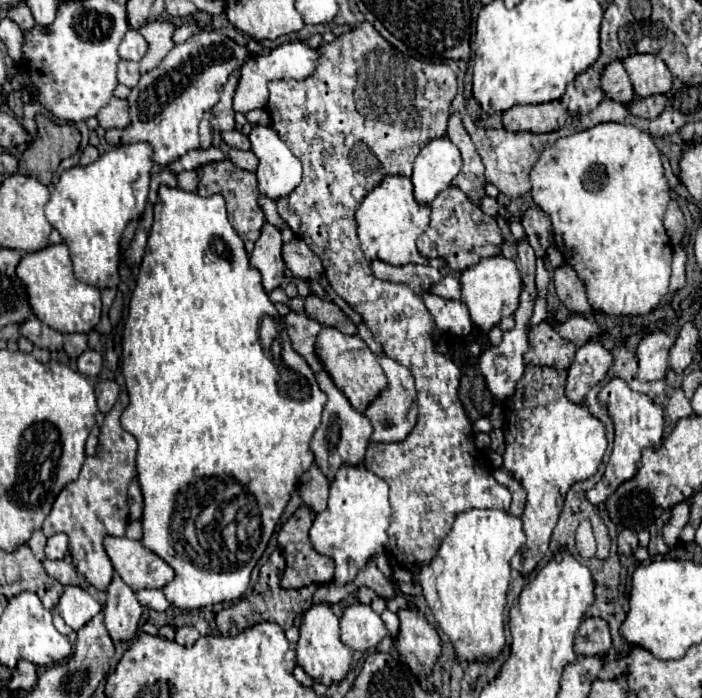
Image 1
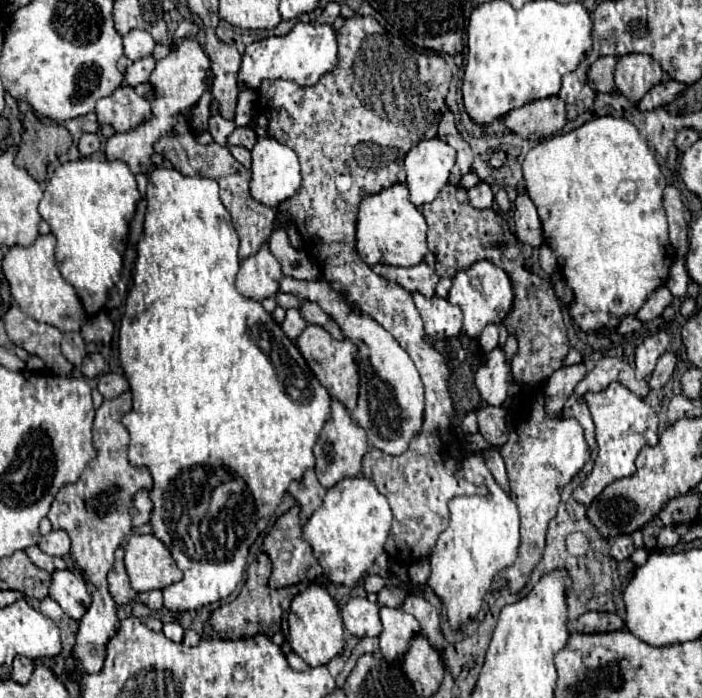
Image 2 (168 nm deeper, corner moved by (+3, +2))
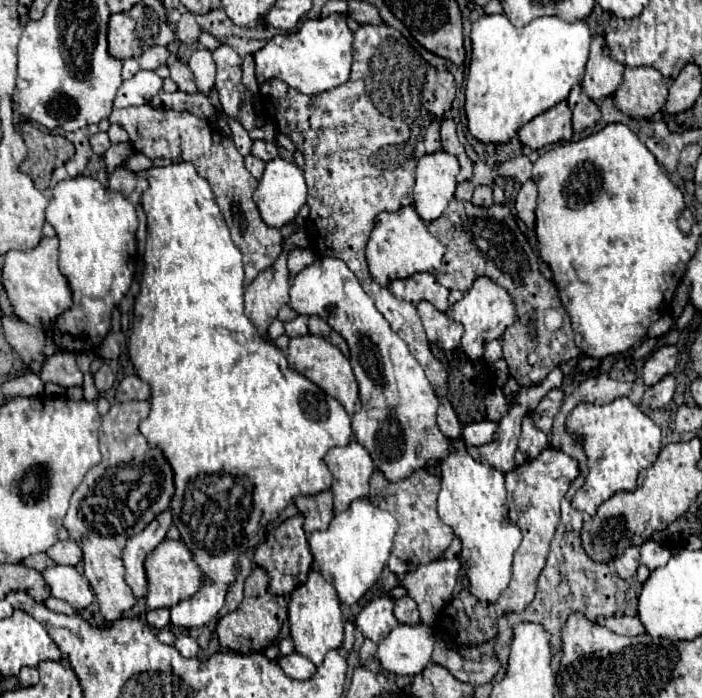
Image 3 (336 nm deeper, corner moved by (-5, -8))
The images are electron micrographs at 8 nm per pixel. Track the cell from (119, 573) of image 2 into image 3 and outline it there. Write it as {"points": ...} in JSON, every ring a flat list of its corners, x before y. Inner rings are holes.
{"points":[[161,512,141,534,133,536,123,552,123,562,127,570,127,584,133,588,135,598,147,594,147,574,145,574,145,558,153,552,167,536,169,526,173,524,171,512]]}

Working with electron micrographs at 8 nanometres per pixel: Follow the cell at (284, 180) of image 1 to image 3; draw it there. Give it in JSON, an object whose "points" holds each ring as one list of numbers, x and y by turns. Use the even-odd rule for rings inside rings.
{"points":[[275,158,271,162,267,162,265,166,265,174,259,180,257,190,253,192,253,200,261,212,261,218,267,226,271,228,283,228,285,224,291,224,299,212,299,208,305,204,307,200,307,186,305,186,305,178,301,168,297,168,297,164,289,164,283,158]]}

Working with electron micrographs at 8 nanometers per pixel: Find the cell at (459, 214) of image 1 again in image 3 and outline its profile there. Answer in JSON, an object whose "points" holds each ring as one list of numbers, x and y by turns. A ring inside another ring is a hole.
{"points":[[453,198,441,218,429,222,429,232,439,238,445,246,445,256,439,272,441,284,449,290,457,288,467,292,475,278,487,276,497,286,505,288,515,302,515,324,507,328,503,342,503,358,509,366,509,376,517,380,519,386,533,386,545,380,545,376,565,360,577,358,581,352,575,346,573,330,567,314,563,316,563,326,557,332,545,328,545,310,559,308,561,300,553,282,545,280,539,272,539,258,531,244,517,226,515,216,505,204,493,204,491,208,475,206]]}

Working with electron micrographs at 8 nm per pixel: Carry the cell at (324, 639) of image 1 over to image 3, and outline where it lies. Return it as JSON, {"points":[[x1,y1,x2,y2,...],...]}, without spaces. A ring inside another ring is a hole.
{"points":[[309,570,307,580,291,592,289,600,289,626,295,642,295,652,309,658,315,666,321,664,325,654,343,644,343,614,339,610,339,598,335,588,315,570]]}

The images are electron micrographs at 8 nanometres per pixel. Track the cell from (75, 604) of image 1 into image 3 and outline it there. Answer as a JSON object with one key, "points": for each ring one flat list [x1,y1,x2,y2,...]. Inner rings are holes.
{"points":[[51,566,43,570,43,578,55,598,69,602,75,610,81,610,93,602,93,590,89,580,75,570,75,566]]}

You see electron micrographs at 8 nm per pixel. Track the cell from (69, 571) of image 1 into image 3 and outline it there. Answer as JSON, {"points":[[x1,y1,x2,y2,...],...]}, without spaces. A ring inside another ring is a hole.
{"points":[[41,552,41,554,33,554,33,556,25,558,25,560,21,560,21,564,23,564,23,566,29,566,29,568,35,568,35,570,41,572,41,570,53,566,55,562,53,562,45,552]]}

